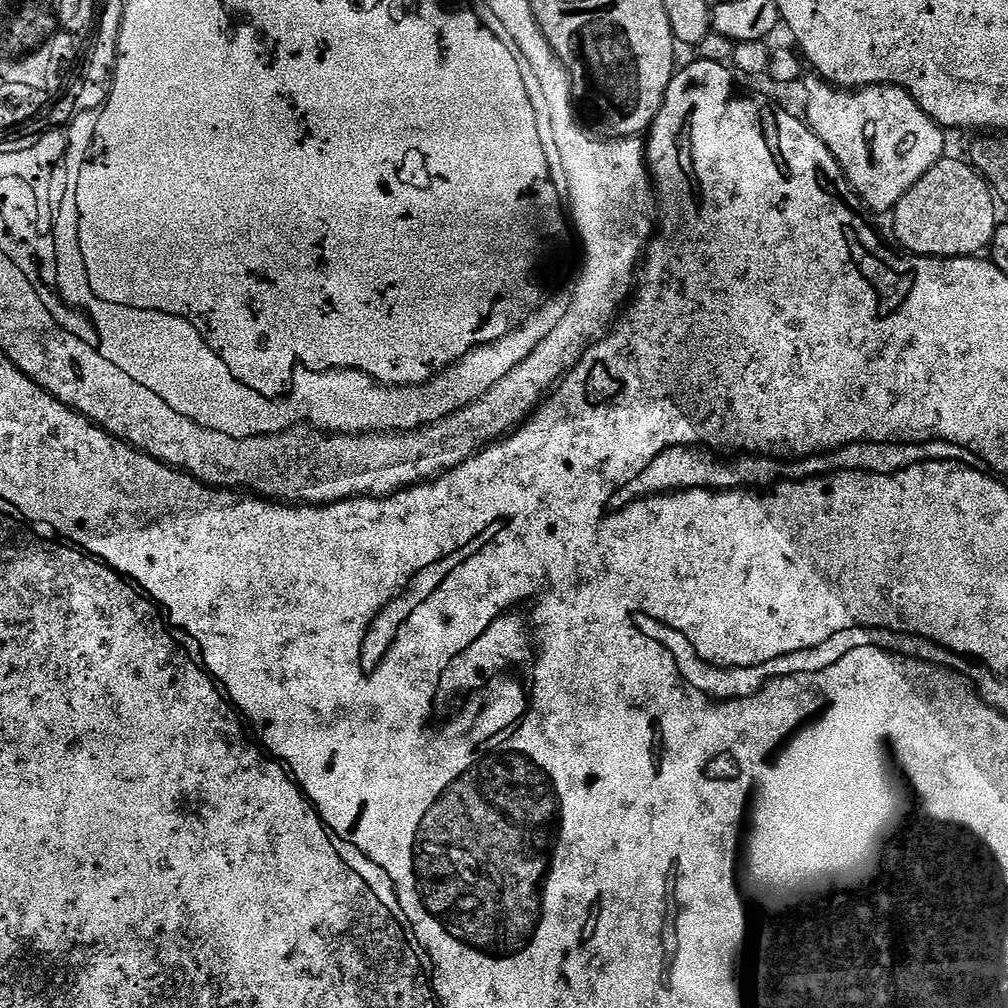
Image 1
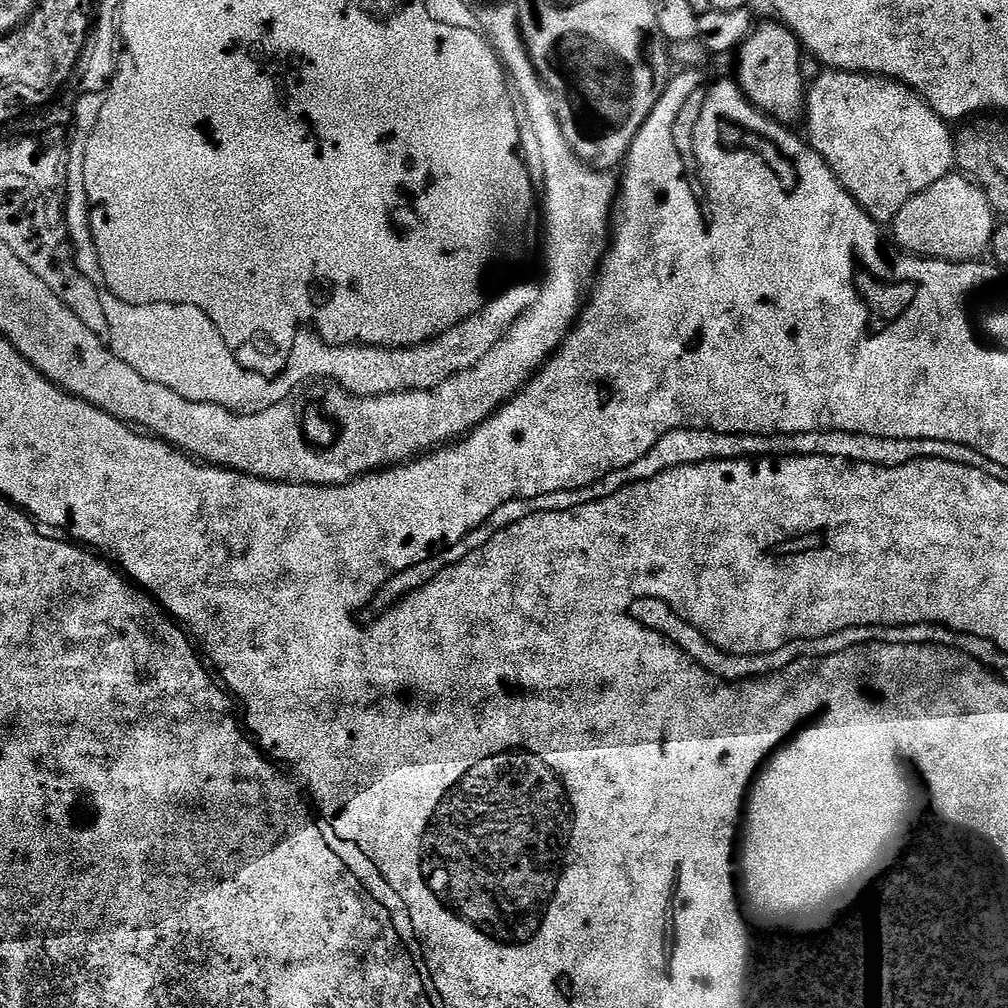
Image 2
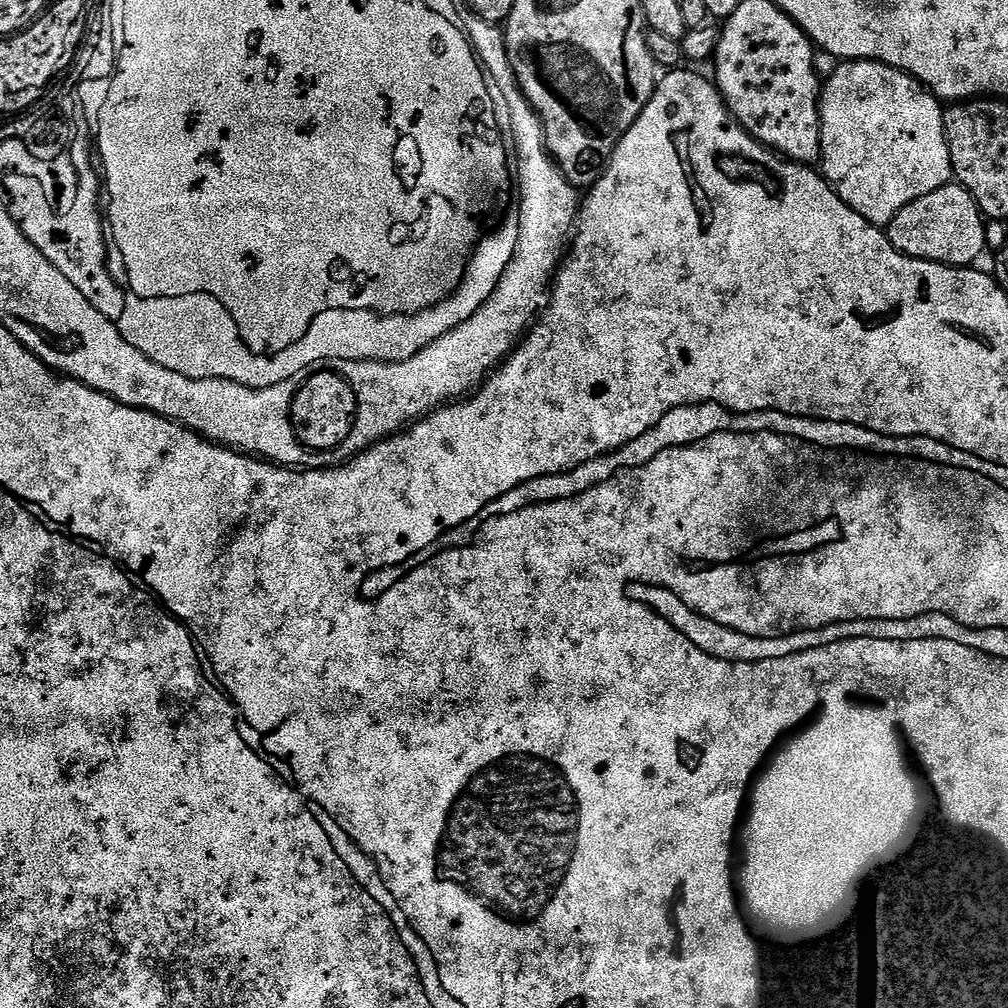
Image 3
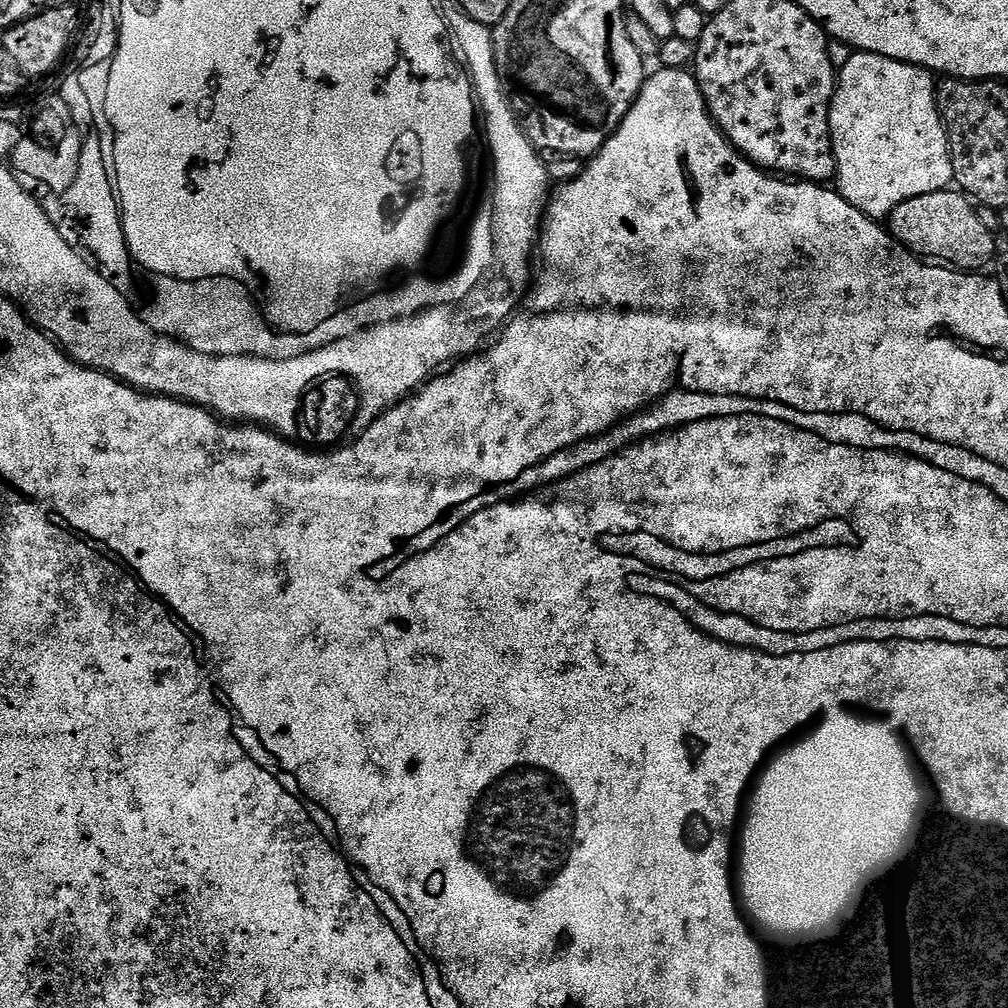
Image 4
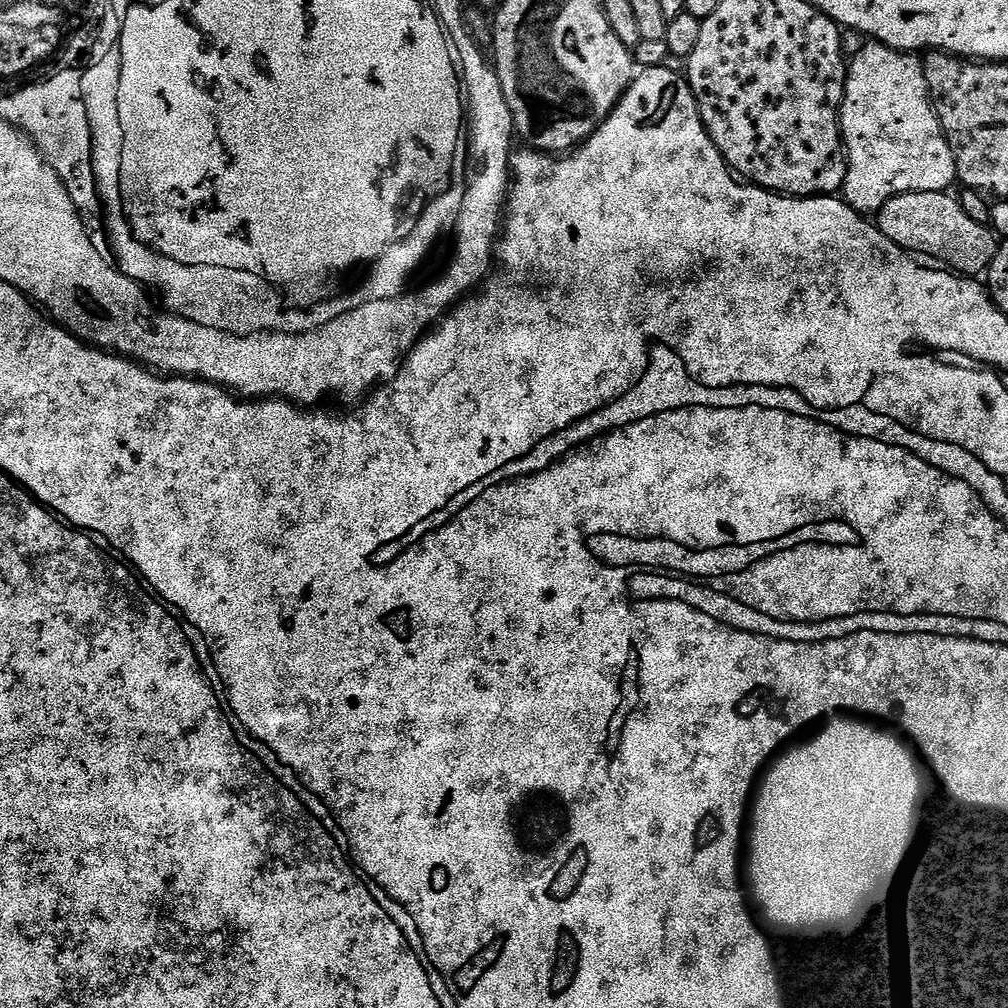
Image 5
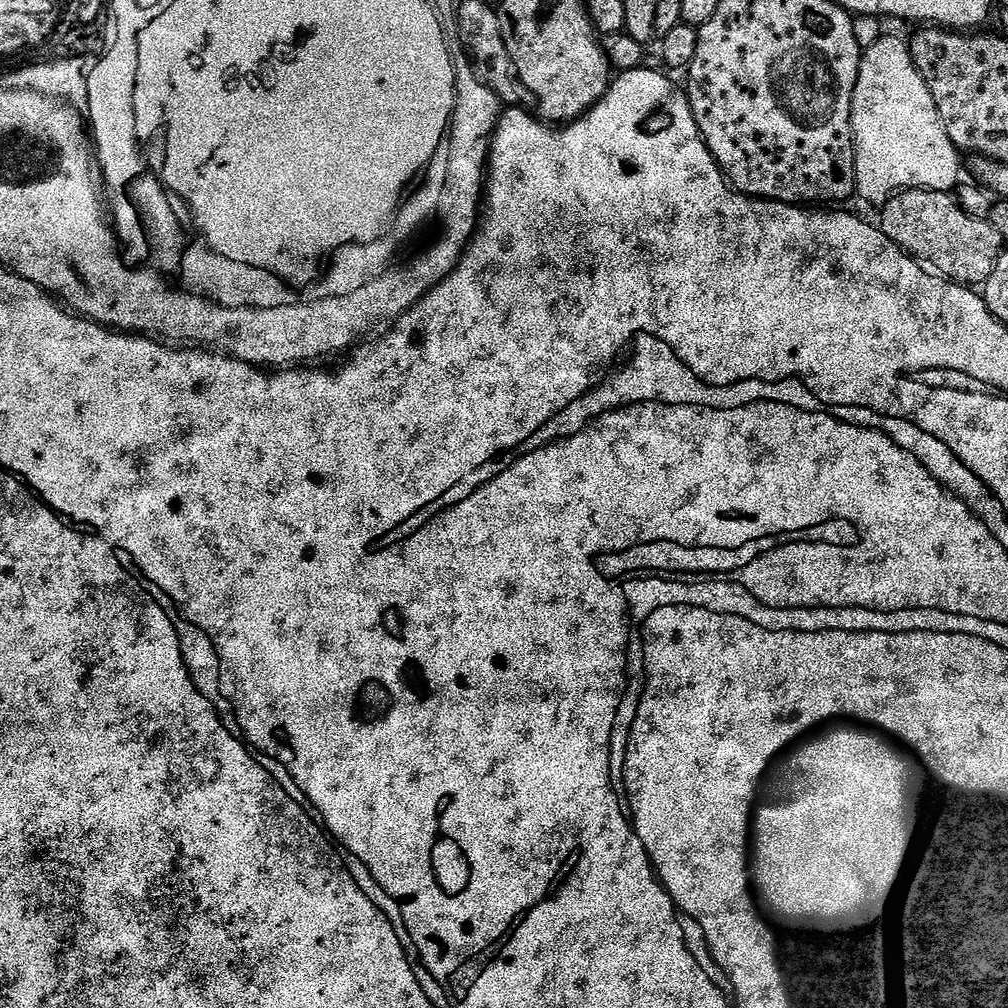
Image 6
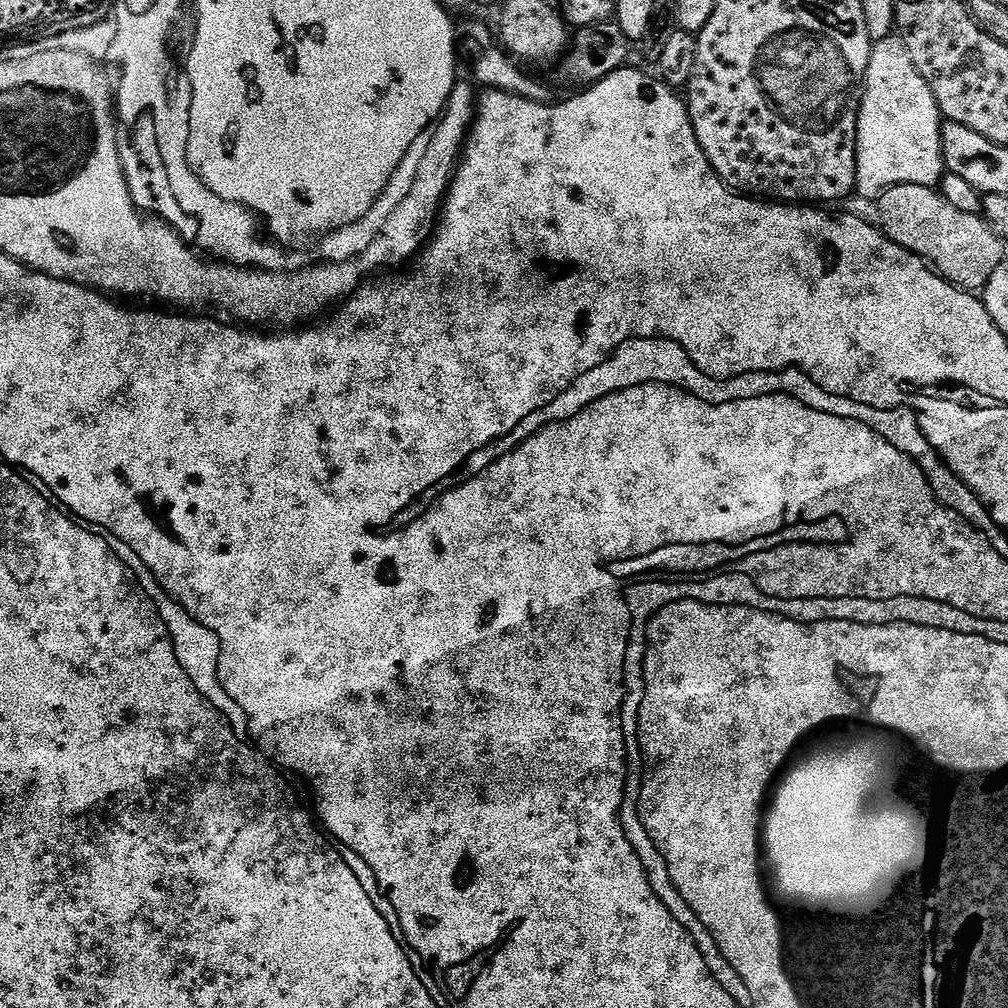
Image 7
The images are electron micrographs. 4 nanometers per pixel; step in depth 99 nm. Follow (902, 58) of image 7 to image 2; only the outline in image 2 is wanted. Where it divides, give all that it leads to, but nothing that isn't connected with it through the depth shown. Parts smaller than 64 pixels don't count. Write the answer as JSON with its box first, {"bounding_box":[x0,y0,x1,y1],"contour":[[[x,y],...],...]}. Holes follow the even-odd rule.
{"bounding_box":[806,70,956,226],"contour":[[[835,70],[821,71],[821,76],[816,81],[809,83],[806,88],[806,125],[808,124],[808,133],[806,139],[811,144],[812,149],[821,156],[830,166],[830,170],[838,178],[838,182],[851,196],[860,204],[860,209],[867,216],[871,216],[877,224],[884,226],[914,198],[914,194],[922,194],[926,186],[934,186],[943,176],[949,175],[953,171],[956,162],[956,142],[954,132],[949,121],[942,119],[933,108],[917,93],[912,91],[907,84],[902,84],[898,80],[889,80],[887,76],[870,76],[866,72],[838,72]]]}

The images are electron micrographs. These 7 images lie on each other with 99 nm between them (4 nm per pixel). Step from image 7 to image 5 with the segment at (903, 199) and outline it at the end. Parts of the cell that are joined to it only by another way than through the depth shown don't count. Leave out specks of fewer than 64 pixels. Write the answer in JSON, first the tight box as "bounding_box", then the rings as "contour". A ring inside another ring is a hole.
{"bounding_box":[878,192,998,278],"contour":[[[948,192],[898,194],[880,207],[878,227],[882,234],[886,234],[886,238],[890,238],[890,242],[905,252],[921,252],[932,260],[941,260],[944,263],[941,265],[965,278],[976,278],[987,273],[996,257],[998,240],[991,227],[974,222],[974,218],[962,210],[959,199]]]}

